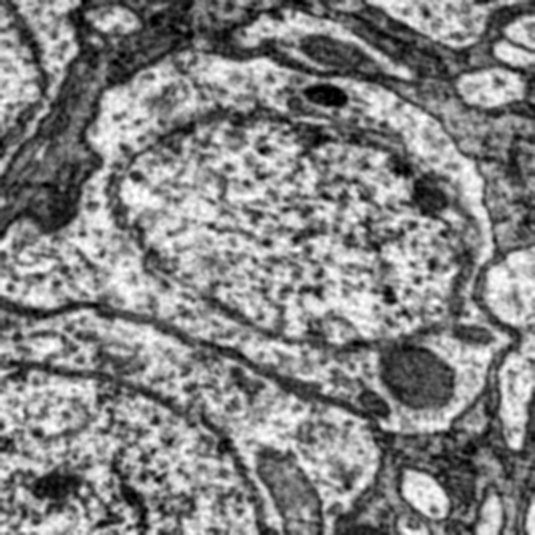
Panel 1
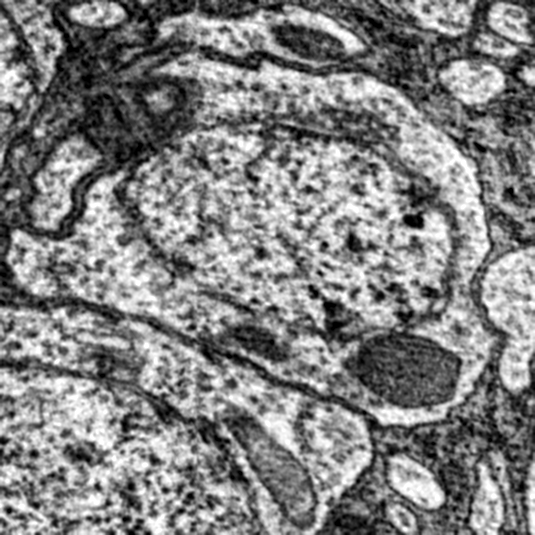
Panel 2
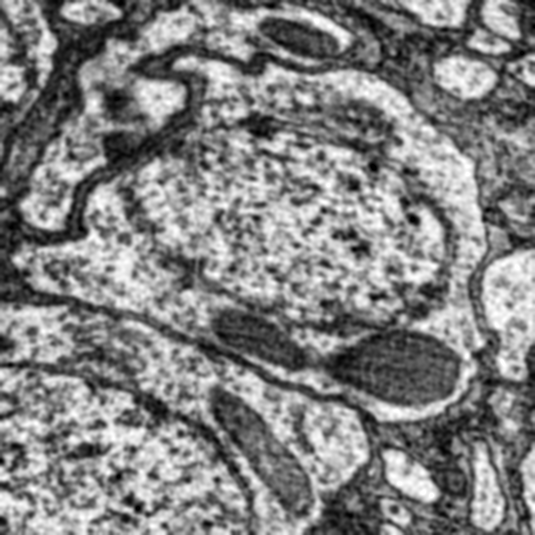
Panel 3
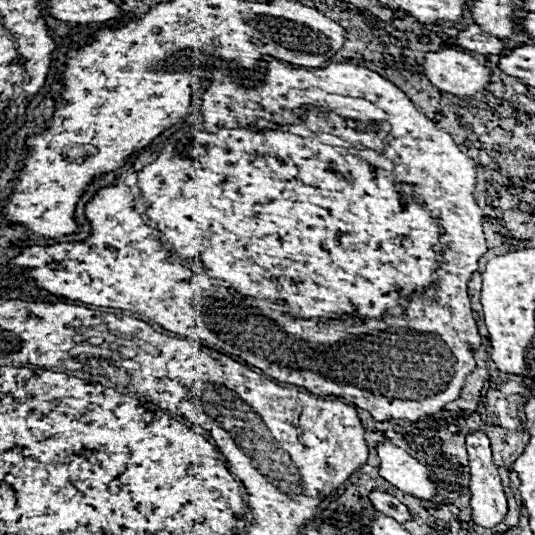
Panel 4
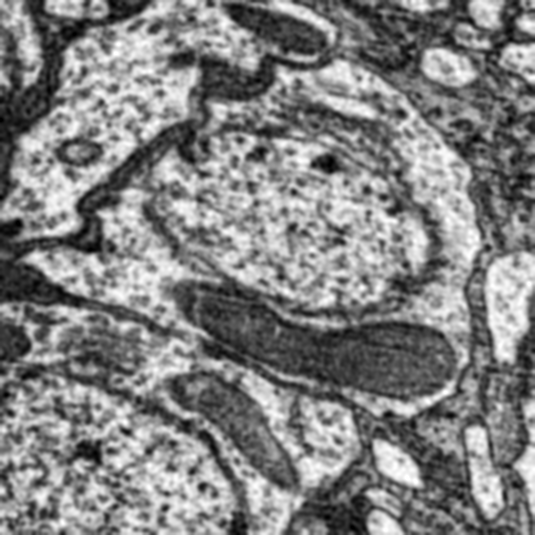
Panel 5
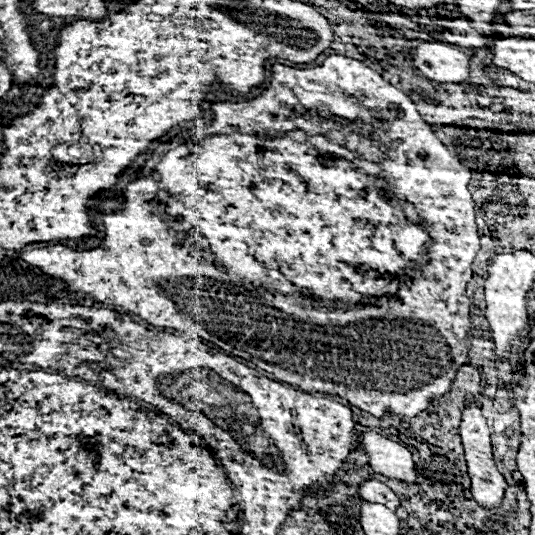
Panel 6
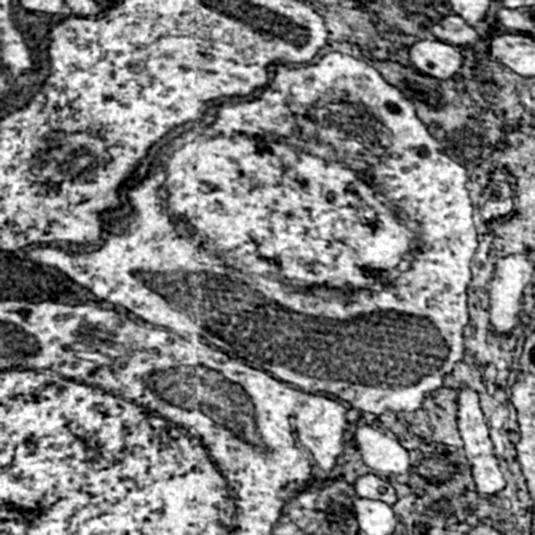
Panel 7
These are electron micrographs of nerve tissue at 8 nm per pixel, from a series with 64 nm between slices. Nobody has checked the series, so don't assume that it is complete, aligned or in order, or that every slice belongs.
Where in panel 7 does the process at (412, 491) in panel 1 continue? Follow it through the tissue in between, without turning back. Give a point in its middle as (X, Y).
(380, 452)

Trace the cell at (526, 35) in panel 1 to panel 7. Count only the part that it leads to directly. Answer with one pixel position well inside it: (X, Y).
(471, 0)

